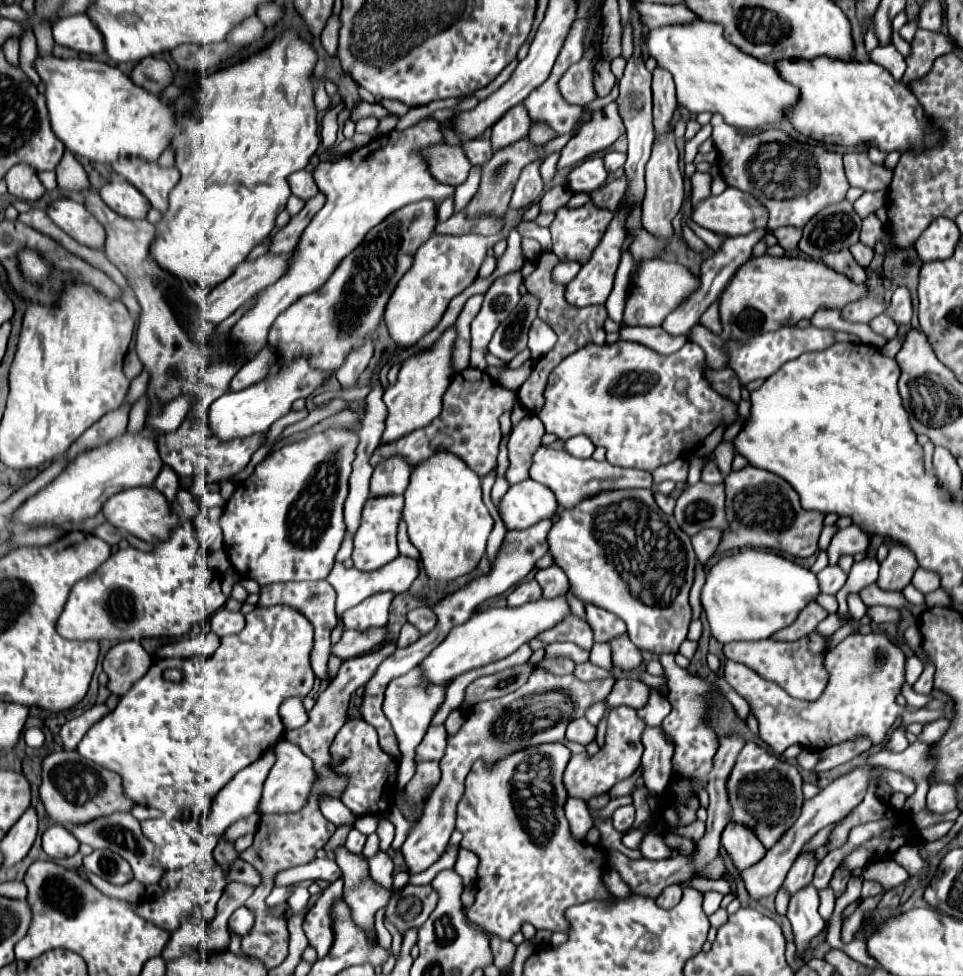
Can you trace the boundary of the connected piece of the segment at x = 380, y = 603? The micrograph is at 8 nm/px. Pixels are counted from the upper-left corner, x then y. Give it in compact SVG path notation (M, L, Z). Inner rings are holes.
M384 592L384 594L376 594L372 598L366 598L362 604L350 608L342 616L342 622L350 630L380 628L388 622L388 608L390 608L392 598L394 598L392 592Z

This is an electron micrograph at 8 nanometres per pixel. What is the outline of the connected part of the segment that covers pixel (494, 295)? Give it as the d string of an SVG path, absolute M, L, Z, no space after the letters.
M510 272L494 280L494 284L488 288L484 296L484 304L476 318L470 324L470 336L472 336L472 354L470 354L470 366L472 368L486 368L486 348L492 340L494 330L500 326L500 322L516 308L520 302L520 286L524 278L520 272Z

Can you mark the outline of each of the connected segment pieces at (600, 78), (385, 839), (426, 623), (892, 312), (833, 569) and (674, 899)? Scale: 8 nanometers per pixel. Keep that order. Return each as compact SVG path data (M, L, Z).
M600 60L596 64L596 70L594 70L594 86L596 86L598 96L610 94L610 90L614 88L614 84L616 84L616 78L610 72L610 62L608 60Z
M384 814L378 816L378 830L376 830L376 834L380 836L380 850L388 850L392 840L394 840L394 824Z
M420 606L408 612L408 622L420 630L420 634L428 634L436 628L436 614L430 606Z
M896 288L892 294L890 306L886 306L884 314L896 322L896 326L910 326L912 318L912 302L910 302L910 292L908 288Z
M826 566L826 568L820 572L818 582L820 582L820 590L822 590L822 592L836 596L838 590L840 590L840 588L844 586L844 582L846 582L846 574L842 572L840 566Z
M672 884L672 886L668 886L668 888L662 892L660 898L656 898L656 904L658 904L660 908L670 910L670 908L674 908L674 906L680 902L680 898L682 898L682 888L680 888L678 884Z

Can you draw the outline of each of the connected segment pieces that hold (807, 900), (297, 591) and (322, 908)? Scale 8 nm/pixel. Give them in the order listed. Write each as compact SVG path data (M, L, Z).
M812 884L804 886L804 890L800 890L800 894L790 896L786 916L794 930L798 956L804 956L808 942L814 936L818 936L822 932L822 928L826 926L826 920L818 912L818 904L820 904L820 896Z
M318 580L318 582L276 582L272 586L262 586L260 588L260 600L258 606L276 606L276 604L284 604L290 606L294 610L298 610L300 614L304 614L312 626L314 626L314 646L312 646L312 654L310 654L310 664L314 674L320 680L330 682L330 674L328 674L328 658L330 658L330 632L336 626L336 592L332 590L332 586L326 580Z
M336 880L324 890L316 906L304 918L304 932L306 932L308 944L318 952L318 958L324 958L332 946L334 932L332 932L332 924L328 918L328 910L330 910L332 900L338 898L340 894L342 894L342 882Z

